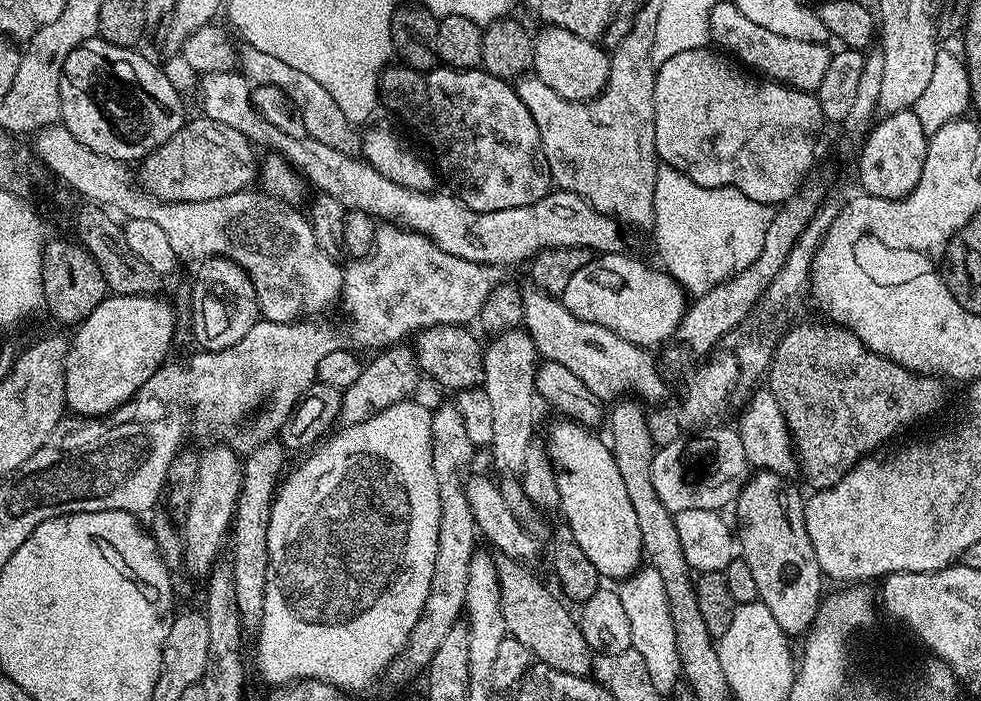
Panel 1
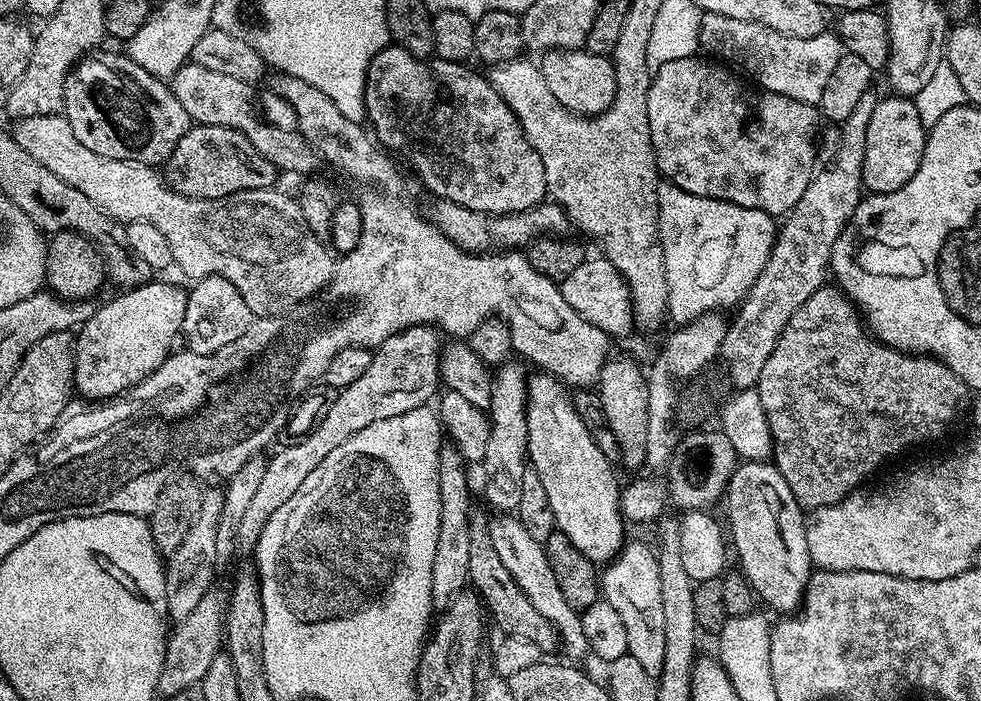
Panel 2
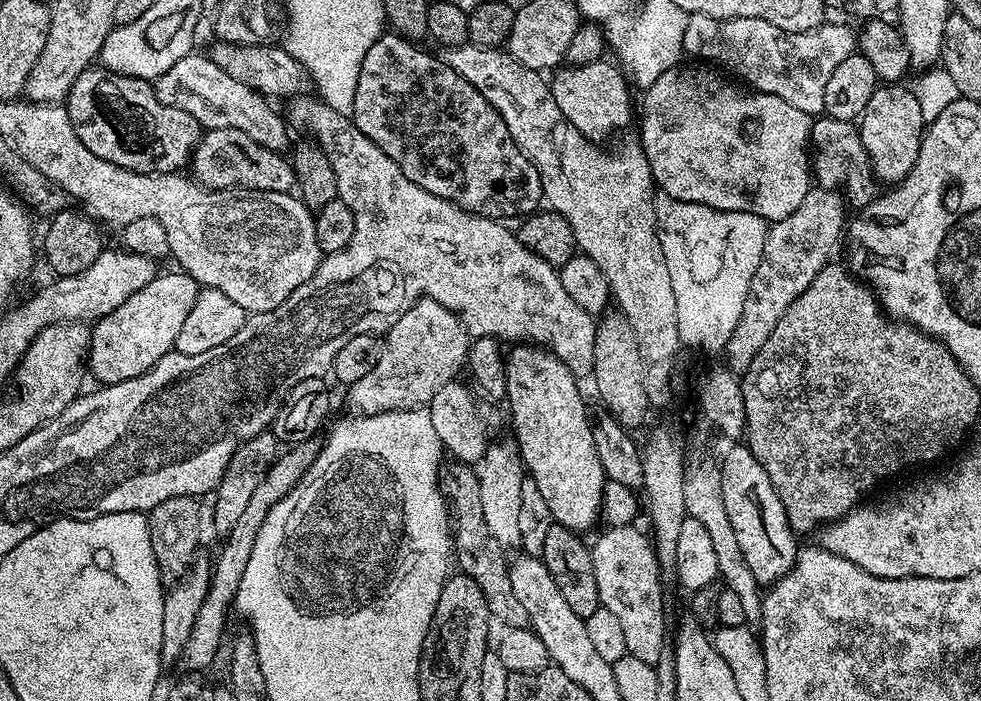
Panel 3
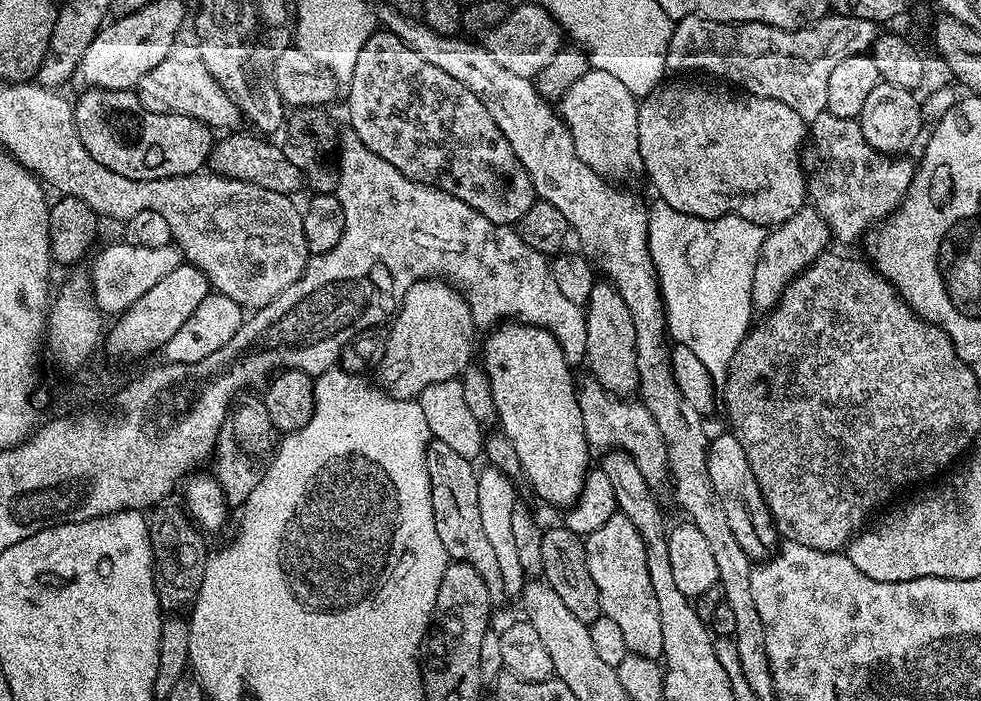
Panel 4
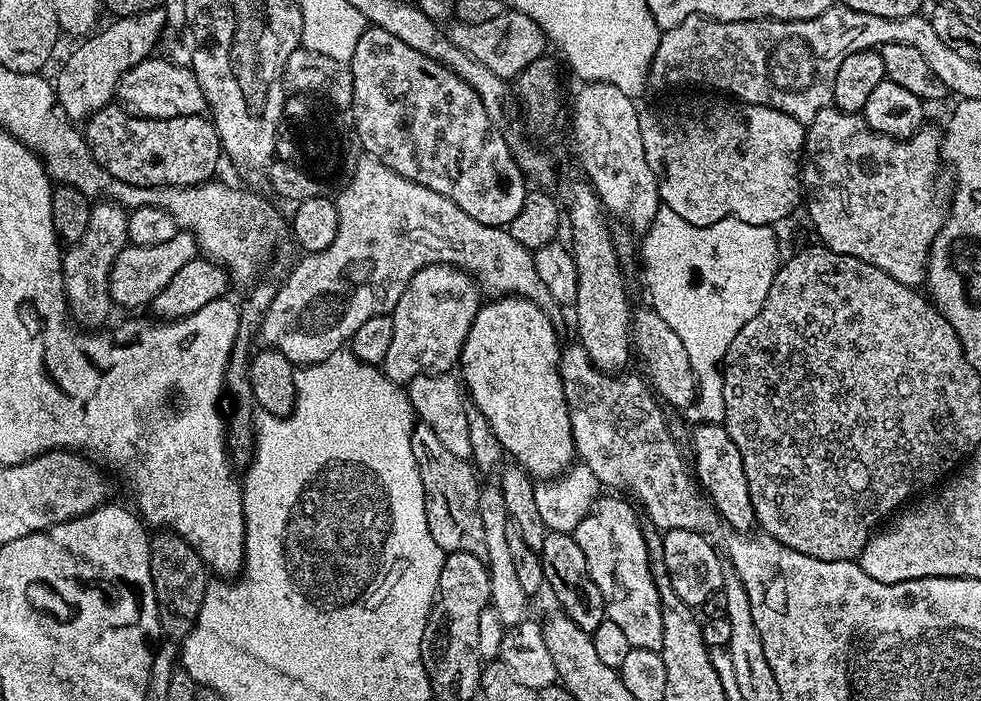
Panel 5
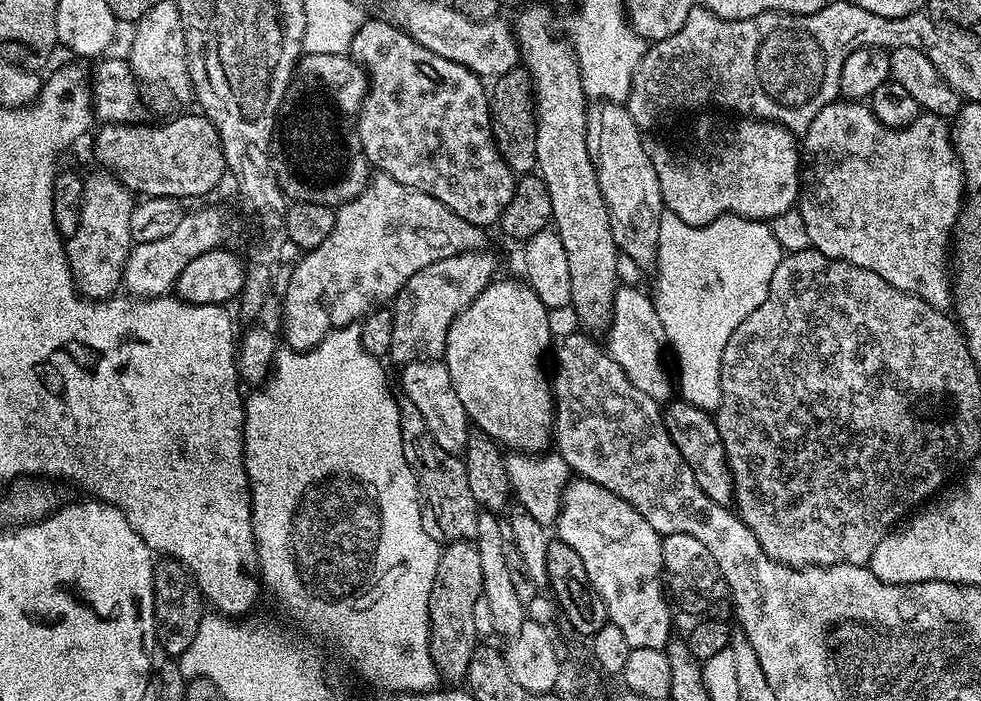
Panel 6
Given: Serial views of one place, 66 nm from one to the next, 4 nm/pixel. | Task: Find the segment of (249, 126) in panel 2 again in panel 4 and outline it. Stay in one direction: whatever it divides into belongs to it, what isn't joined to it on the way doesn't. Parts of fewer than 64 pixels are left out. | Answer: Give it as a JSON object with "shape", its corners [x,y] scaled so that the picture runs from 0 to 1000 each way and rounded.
{"shape":[[[200,77],[170,80],[165,88],[161,88],[161,94],[157,94],[157,100],[153,100],[151,106],[145,106],[137,130],[149,157],[186,163],[190,168],[198,168],[202,174],[211,177],[217,185],[235,184],[232,183],[235,177],[247,171],[247,161],[236,147],[232,130],[222,118],[218,106],[214,106],[214,100],[210,100],[210,94]]]}

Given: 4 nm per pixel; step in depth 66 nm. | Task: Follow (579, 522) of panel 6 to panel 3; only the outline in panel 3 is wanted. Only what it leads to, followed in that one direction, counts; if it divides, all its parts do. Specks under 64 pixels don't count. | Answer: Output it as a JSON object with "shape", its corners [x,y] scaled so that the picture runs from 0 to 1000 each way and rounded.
{"shape":[[[624,750],[602,777],[606,802],[606,825],[610,830],[610,847],[615,867],[622,870],[634,893],[634,906],[638,910],[639,934],[651,939],[653,944],[669,947],[679,927],[677,919],[677,839],[673,835],[675,812],[669,797],[666,772],[648,755],[648,750]]]}

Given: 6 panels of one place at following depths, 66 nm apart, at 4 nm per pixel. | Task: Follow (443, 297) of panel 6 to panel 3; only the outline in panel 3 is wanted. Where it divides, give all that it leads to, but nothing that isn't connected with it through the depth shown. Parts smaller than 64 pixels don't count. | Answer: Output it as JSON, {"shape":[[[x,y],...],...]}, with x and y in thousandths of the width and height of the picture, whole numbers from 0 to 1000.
{"shape":[[[435,425],[425,428],[418,442],[414,442],[414,448],[410,448],[406,459],[402,459],[402,465],[396,469],[389,489],[389,511],[385,511],[381,528],[377,528],[373,539],[365,539],[365,545],[353,553],[355,576],[363,586],[360,589],[367,593],[431,582],[439,573],[442,562],[446,562],[446,556],[451,556],[451,551],[462,546],[468,538],[465,535],[469,529],[473,531],[477,518],[479,481],[475,465],[459,442],[455,442],[455,437]]]}

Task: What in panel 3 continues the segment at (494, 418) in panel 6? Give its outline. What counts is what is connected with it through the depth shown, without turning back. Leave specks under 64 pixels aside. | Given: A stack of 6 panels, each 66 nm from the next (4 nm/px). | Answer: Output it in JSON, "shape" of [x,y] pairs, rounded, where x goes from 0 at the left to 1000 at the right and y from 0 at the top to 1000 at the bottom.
{"shape":[[[537,488],[527,489],[523,496],[526,498],[524,498],[522,504],[517,504],[515,518],[516,582],[520,589],[520,611],[522,605],[523,613],[526,615],[526,618],[524,618],[524,626],[530,642],[530,653],[533,656],[535,669],[540,675],[541,682],[547,689],[549,703],[551,703],[557,713],[557,722],[563,729],[564,743],[578,753],[582,753],[585,759],[592,762],[598,760],[598,753],[601,752],[608,740],[610,743],[613,740],[618,680],[614,670],[614,659],[610,659],[610,642],[606,636],[606,619],[603,618],[606,605],[602,598],[599,601],[599,582],[595,578],[595,565],[591,561],[590,551],[587,549],[590,548],[588,538],[584,536],[583,529],[581,529],[564,502],[560,502],[558,496],[543,494]]]}

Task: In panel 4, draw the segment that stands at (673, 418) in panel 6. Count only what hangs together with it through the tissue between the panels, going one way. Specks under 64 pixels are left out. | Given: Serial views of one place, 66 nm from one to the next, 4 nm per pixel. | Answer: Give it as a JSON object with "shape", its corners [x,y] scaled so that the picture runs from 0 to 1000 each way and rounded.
{"shape":[[[749,619],[725,623],[722,636],[722,669],[724,685],[728,688],[728,699],[736,716],[736,723],[740,726],[740,745],[744,745],[748,767],[752,767],[752,779],[756,779],[756,785],[760,785],[760,790],[768,800],[775,802],[786,795],[793,782],[791,746],[787,743],[787,735],[773,693],[773,682],[769,682],[769,670],[765,668],[760,642]]]}

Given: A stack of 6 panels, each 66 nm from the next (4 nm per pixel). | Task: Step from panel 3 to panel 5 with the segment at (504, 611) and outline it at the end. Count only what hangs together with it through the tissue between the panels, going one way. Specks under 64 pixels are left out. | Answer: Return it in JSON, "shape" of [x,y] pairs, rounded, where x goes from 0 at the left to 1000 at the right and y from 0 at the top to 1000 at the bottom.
{"shape":[[[425,603],[420,612],[420,641],[432,695],[434,745],[438,750],[438,762],[442,762],[442,773],[446,773],[454,790],[474,787],[495,795],[495,756],[491,756],[489,732],[491,690],[485,686],[487,679],[482,663],[455,642],[455,636],[446,631],[442,613],[430,603]]]}

